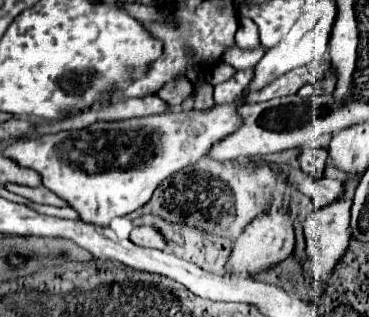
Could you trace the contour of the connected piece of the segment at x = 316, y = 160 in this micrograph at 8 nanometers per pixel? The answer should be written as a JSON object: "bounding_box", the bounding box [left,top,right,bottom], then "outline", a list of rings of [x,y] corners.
{"bounding_box":[299,148,327,180],"outline":[[[305,148],[299,156],[299,164],[301,164],[301,170],[319,180],[323,178],[323,170],[325,170],[325,160],[327,160],[327,152],[321,150],[321,148]]]}

